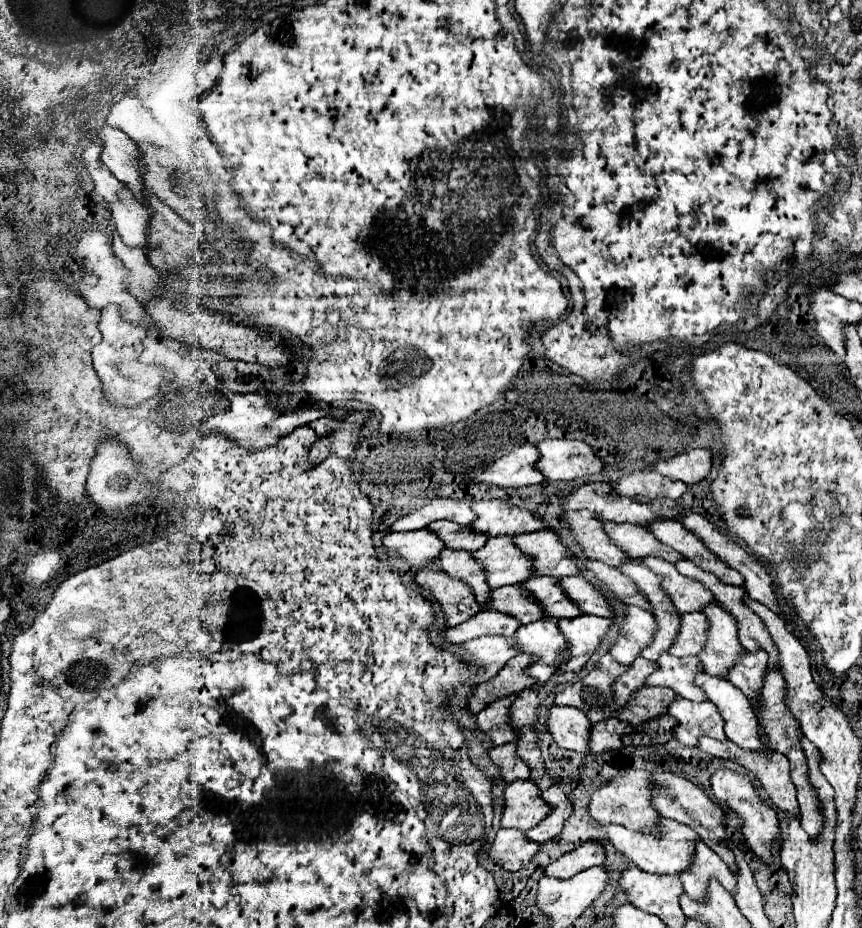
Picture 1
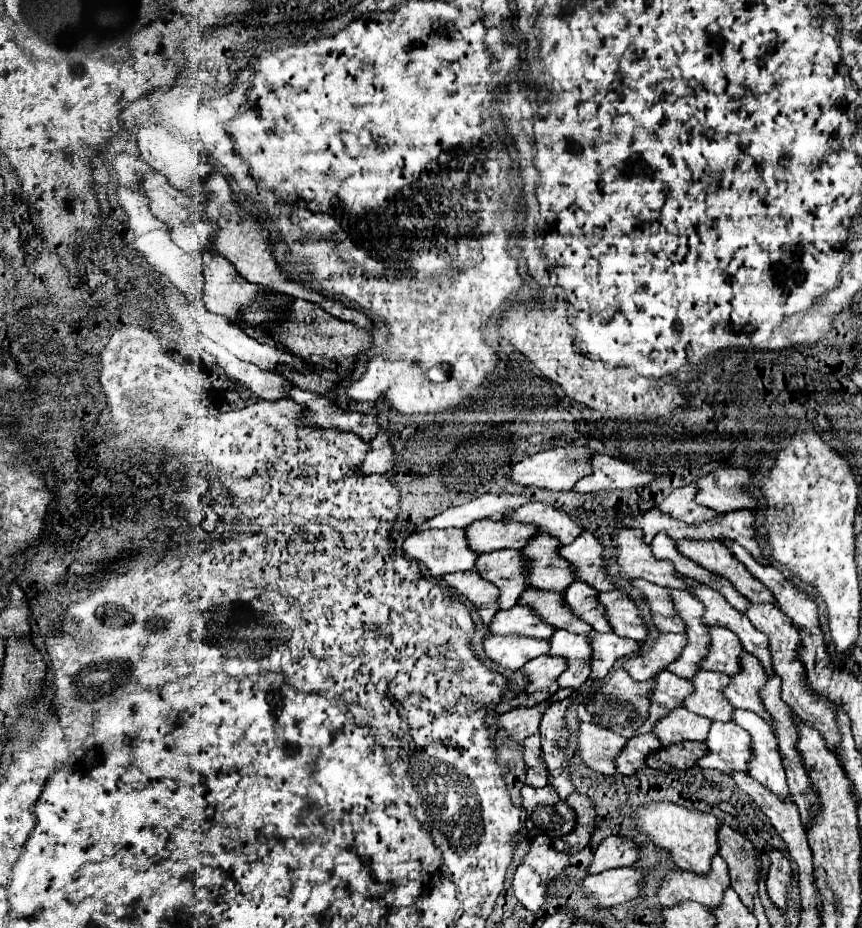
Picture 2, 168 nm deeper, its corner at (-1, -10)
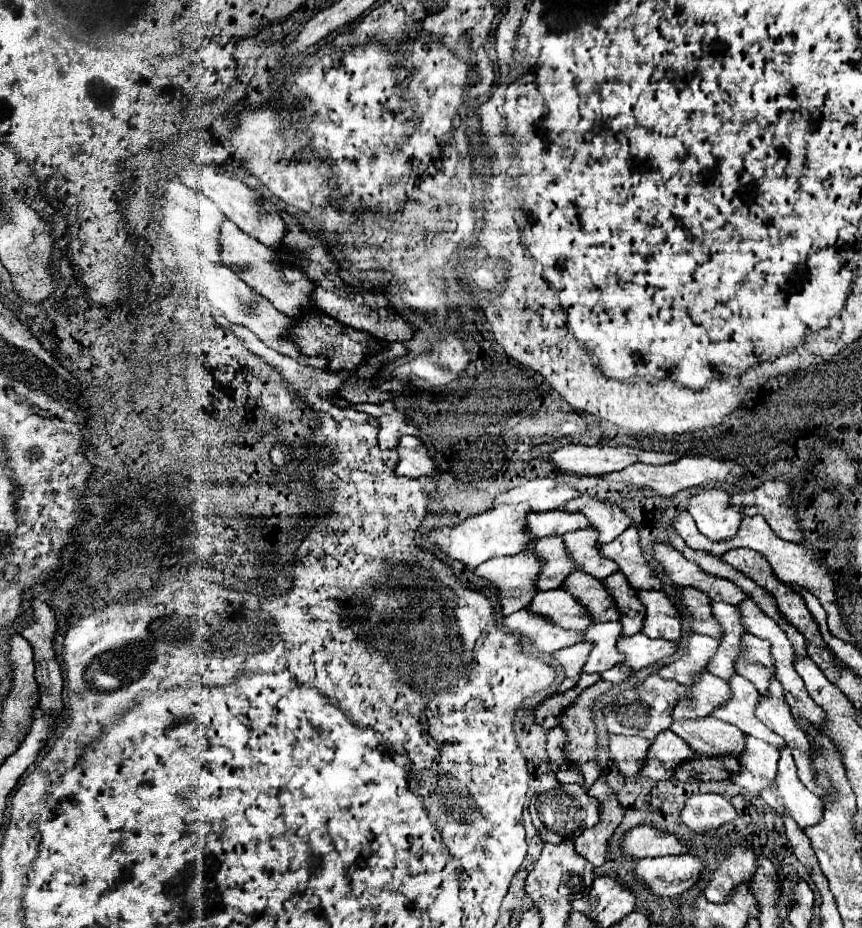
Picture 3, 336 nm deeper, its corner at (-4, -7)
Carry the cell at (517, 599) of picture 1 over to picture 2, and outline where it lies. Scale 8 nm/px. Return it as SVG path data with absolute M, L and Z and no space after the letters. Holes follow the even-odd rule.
M528 588L522 594L518 604L530 606L536 614L540 614L554 628L564 628L564 630L576 632L576 634L592 632L590 626L586 626L586 622L582 622L582 618L574 618L574 614L570 614L570 610L566 610L566 606L562 606L562 592Z

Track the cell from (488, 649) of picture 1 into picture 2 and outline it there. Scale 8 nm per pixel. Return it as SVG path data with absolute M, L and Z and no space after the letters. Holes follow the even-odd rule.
M490 634L484 642L484 652L490 660L504 662L504 668L518 670L528 660L548 654L550 640L522 638L520 634Z

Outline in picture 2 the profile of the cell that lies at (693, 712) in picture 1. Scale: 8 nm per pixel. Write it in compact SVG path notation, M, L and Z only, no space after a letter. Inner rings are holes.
M712 722L708 740L708 754L698 760L700 768L714 768L724 774L750 772L750 734L734 722Z

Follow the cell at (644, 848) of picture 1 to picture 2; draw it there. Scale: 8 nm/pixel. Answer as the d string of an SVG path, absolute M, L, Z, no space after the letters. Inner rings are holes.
M716 856L712 860L712 870L706 876L696 876L694 872L686 870L670 872L668 878L658 886L658 902L666 908L684 900L692 900L714 908L718 902L722 902L722 890L726 890L726 886L730 886L728 866L720 856Z

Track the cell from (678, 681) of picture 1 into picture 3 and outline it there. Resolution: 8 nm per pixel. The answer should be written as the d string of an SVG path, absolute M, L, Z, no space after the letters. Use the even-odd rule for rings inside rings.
M733 675L729 681L731 687L731 699L725 701L723 705L715 707L711 711L713 717L733 723L735 727L739 727L743 733L753 735L757 739L763 739L767 743L771 743L773 747L781 749L785 747L785 741L781 737L777 737L773 731L769 731L755 715L753 715L753 707L757 705L757 695L759 691L753 687L753 683L749 683L745 677L741 675Z

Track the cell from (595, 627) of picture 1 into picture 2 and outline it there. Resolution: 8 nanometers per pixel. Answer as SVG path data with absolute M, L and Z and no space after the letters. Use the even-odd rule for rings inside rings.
M590 632L592 636L592 680L602 680L610 668L616 664L616 660L626 658L634 652L640 650L640 642L620 638L614 632L610 634L600 634L600 632Z

